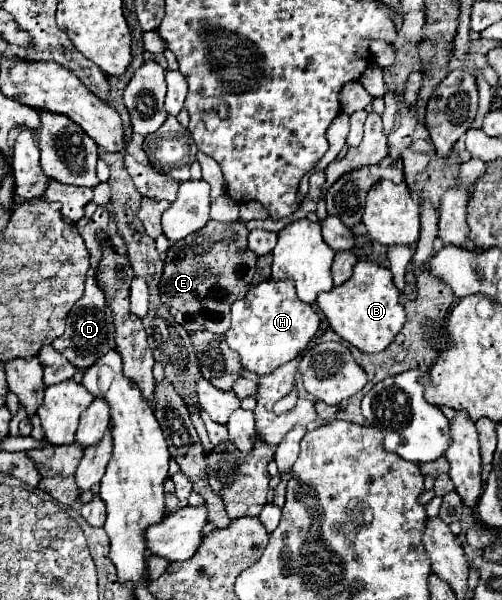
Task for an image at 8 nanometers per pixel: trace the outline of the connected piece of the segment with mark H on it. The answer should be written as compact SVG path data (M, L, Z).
M274 279L258 283L248 295L232 305L232 321L226 331L226 341L230 349L240 355L242 367L258 375L266 375L276 367L288 363L298 353L302 353L308 341L316 335L320 325L318 313L312 305L298 299L292 283L280 283Z

